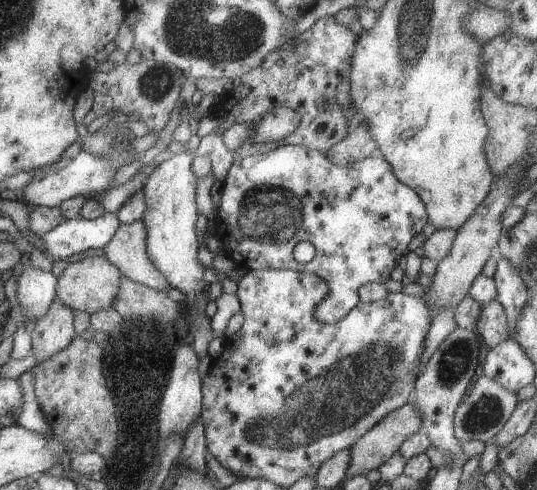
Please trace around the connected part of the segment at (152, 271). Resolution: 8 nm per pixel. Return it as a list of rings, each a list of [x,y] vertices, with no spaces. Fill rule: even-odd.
[[[143,219],[130,224],[120,223],[111,241],[104,245],[104,255],[126,278],[165,292],[167,287],[177,283],[169,281],[148,257],[147,236]]]

